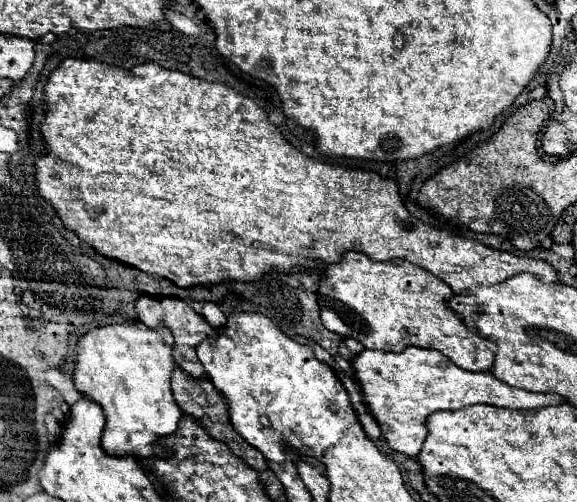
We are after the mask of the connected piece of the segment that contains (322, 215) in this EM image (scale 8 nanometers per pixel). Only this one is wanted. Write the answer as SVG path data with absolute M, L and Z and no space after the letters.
M65 58L61 64L51 72L49 82L43 90L45 94L45 120L39 128L43 142L45 142L45 152L37 156L35 160L35 186L37 192L53 206L57 216L61 218L63 226L79 236L79 240L99 254L119 260L121 264L133 266L137 270L143 270L147 274L157 274L163 278L169 278L181 288L197 286L197 284L217 284L227 278L231 280L243 280L243 282L255 282L261 278L263 272L269 272L273 268L279 270L289 270L293 266L299 266L305 262L305 258L321 260L325 264L339 262L341 254L345 250L355 250L365 254L371 260L393 260L393 258L403 258L409 260L411 264L429 270L433 276L443 280L455 294L461 292L471 292L479 286L495 286L515 274L521 272L531 272L539 276L543 282L559 282L555 270L551 264L543 260L531 260L531 258L521 258L509 252L499 252L483 246L477 240L461 238L461 236L451 236L447 232L435 230L429 224L419 222L413 218L407 208L401 202L397 182L381 178L375 172L369 170L359 170L359 168L347 168L347 166L335 166L335 164L325 164L317 162L301 152L297 152L289 142L283 140L281 132L267 120L265 110L261 110L251 98L235 92L233 88L221 84L221 82L207 82L189 74L183 74L179 70L167 70L161 68L155 62L145 62L137 64L131 70L119 68L119 66L109 66L99 60L85 60L85 58Z

